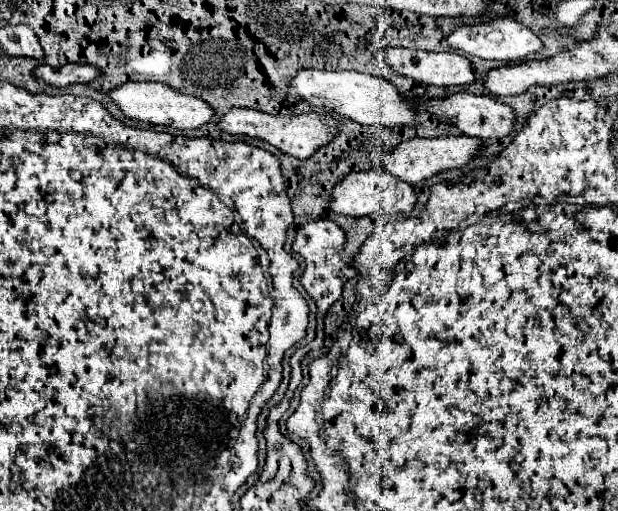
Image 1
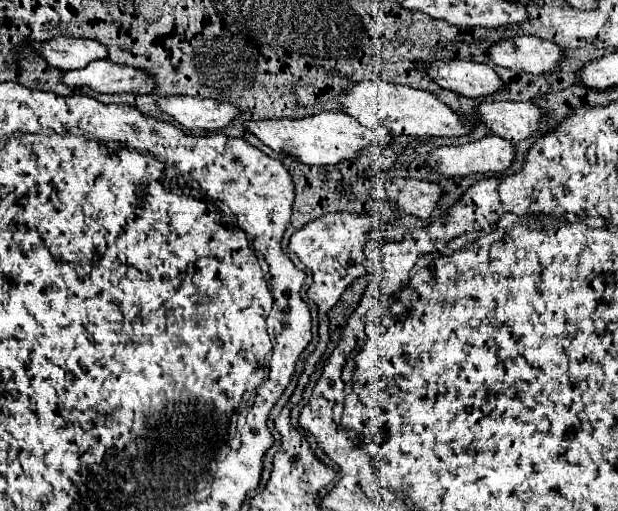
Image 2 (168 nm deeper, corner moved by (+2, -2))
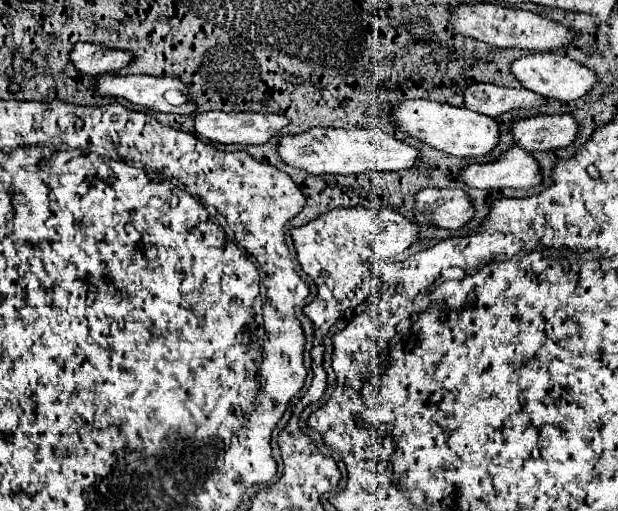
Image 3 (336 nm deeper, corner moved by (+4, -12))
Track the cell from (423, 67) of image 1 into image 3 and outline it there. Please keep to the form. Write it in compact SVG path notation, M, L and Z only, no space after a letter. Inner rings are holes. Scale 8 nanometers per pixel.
M473 84L465 92L465 106L479 114L497 118L513 110L531 110L545 106L547 98L527 88L501 88L493 84Z

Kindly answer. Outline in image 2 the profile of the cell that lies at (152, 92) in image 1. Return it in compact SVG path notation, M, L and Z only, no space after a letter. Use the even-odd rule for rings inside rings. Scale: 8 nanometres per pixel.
M161 96L157 100L157 106L163 114L169 114L175 118L175 122L189 130L201 128L215 132L239 116L239 110L231 104L193 96Z

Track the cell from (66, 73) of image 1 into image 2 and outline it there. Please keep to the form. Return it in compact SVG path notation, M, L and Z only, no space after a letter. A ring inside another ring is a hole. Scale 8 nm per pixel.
M109 60L89 62L83 70L65 70L61 80L71 88L89 86L95 92L107 92L107 94L115 92L145 94L155 88L151 76L145 74L143 70L113 64Z

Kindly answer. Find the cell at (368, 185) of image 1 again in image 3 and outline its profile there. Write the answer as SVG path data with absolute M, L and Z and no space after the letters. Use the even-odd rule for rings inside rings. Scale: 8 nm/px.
M421 190L415 196L415 208L423 212L431 224L449 230L463 228L475 216L473 200L463 190Z

